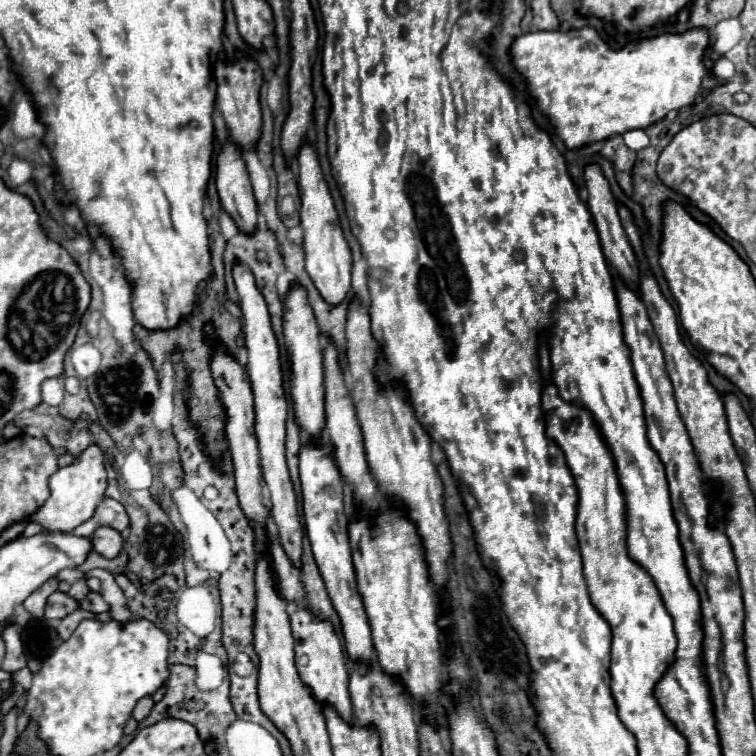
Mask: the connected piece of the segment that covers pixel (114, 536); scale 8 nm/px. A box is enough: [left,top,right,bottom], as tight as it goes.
[92,526,124,558]

